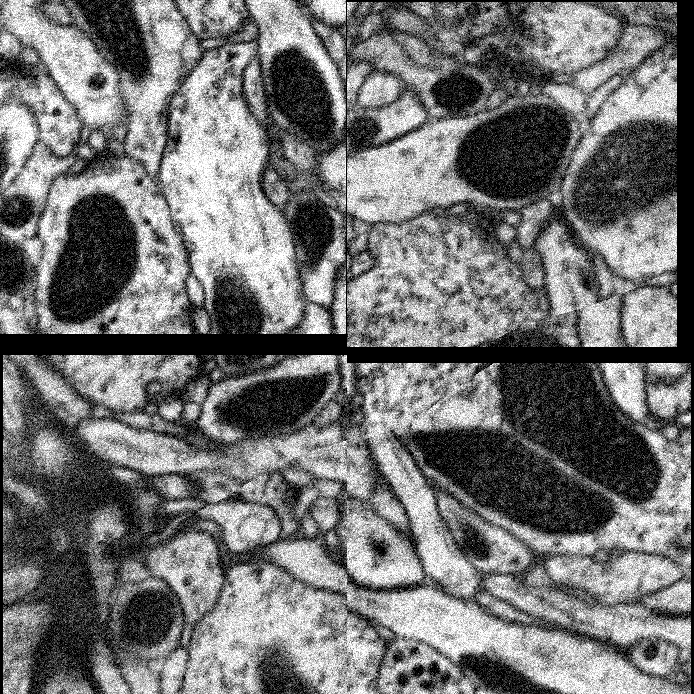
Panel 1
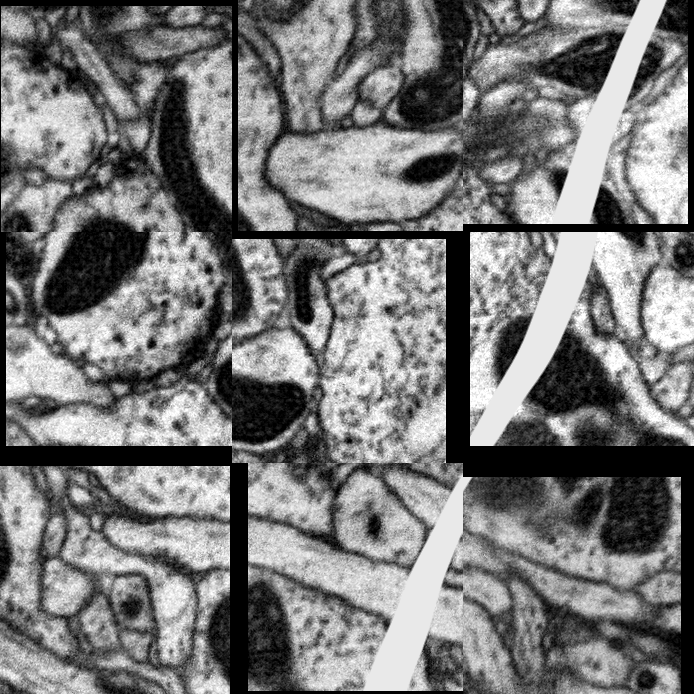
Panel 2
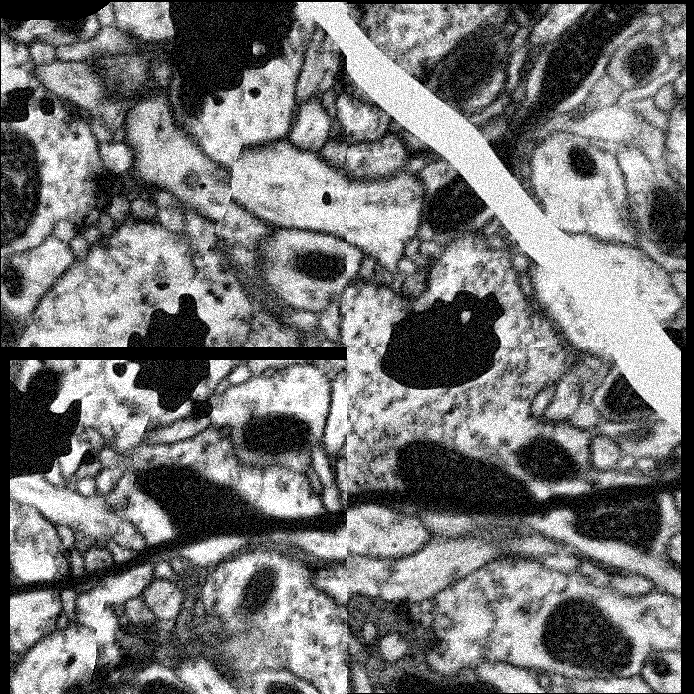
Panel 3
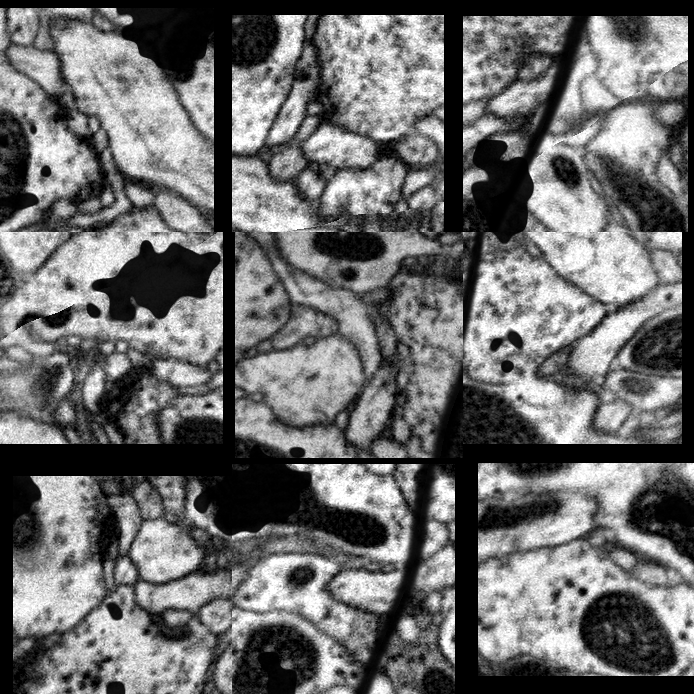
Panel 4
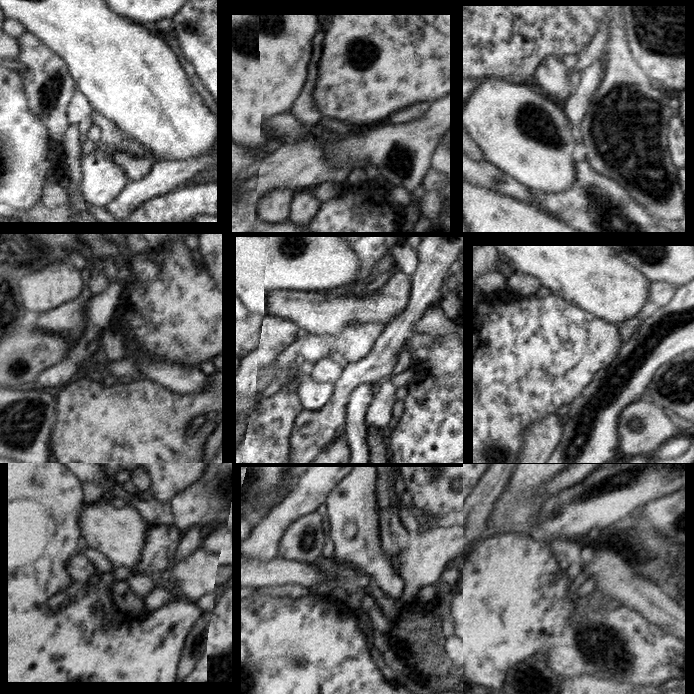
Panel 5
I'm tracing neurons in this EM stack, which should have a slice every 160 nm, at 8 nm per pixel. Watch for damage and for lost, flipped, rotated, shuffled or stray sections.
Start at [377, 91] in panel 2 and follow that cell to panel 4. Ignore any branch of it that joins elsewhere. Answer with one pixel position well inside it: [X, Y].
[331, 144]

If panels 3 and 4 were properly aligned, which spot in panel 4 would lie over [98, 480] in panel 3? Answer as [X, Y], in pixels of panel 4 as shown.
[119, 400]

